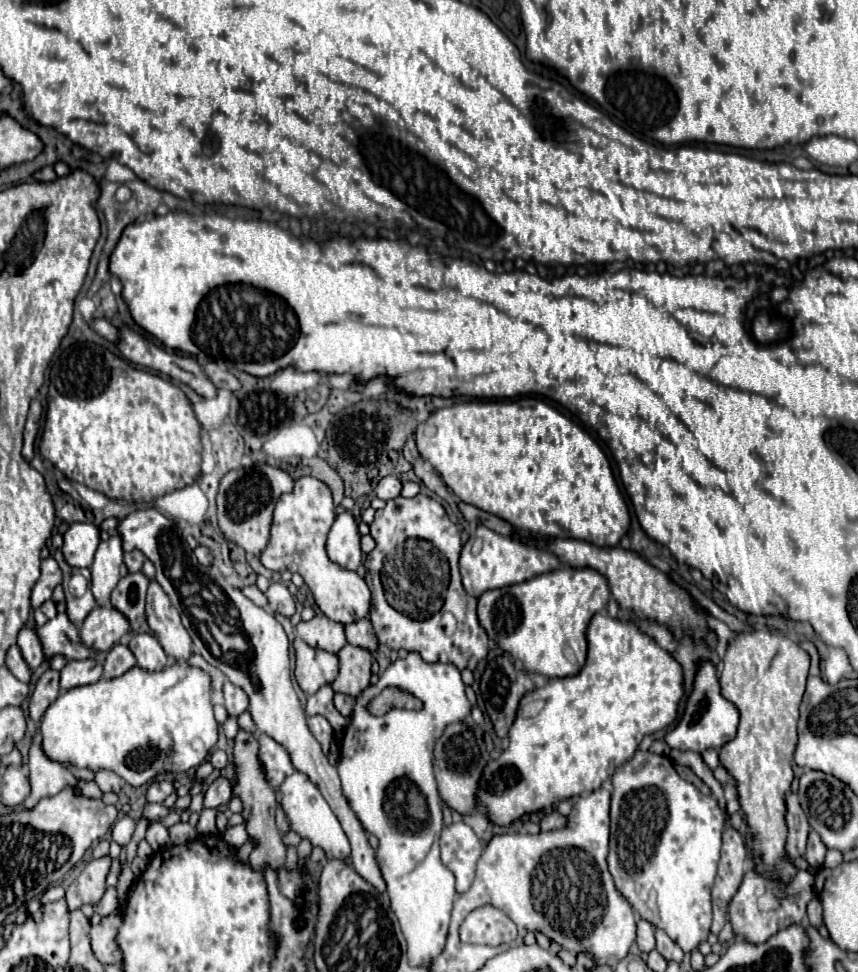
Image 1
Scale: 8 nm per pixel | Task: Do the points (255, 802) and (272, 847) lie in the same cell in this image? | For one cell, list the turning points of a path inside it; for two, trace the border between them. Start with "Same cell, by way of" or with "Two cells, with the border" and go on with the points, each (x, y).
Same cell, by way of (259, 825)

